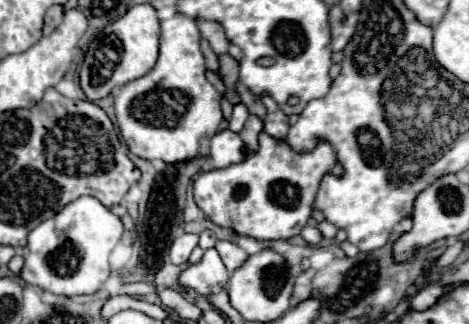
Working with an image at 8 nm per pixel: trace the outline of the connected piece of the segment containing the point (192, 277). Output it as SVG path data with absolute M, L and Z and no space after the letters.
M214 248L206 250L200 262L188 264L186 270L180 272L178 276L178 286L196 290L198 294L210 294L210 292L220 292L226 288L228 282L228 272Z

